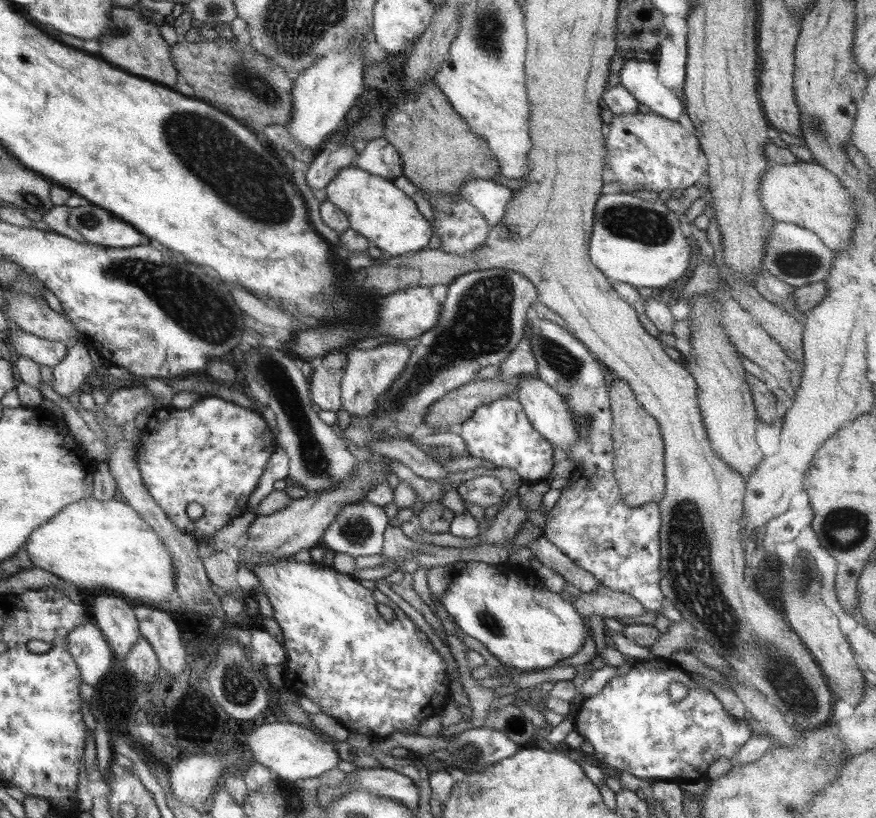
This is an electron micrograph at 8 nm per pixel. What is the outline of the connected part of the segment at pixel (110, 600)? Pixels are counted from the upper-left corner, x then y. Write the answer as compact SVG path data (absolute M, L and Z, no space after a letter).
M105 590L95 593L91 616L108 641L114 658L123 660L141 637L133 605Z

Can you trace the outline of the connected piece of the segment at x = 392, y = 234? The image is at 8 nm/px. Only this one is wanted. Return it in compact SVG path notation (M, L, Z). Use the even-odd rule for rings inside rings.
M348 166L325 186L327 199L349 218L350 228L367 238L388 256L400 256L428 248L432 227L418 211L414 200L392 180Z

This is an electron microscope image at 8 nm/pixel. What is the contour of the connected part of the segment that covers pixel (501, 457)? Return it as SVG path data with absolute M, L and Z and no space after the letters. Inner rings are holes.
M512 394L480 406L462 423L460 436L466 443L467 455L481 458L488 462L490 467L512 468L518 472L525 484L546 480L555 464L555 460L552 459L553 446L533 427L520 400Z

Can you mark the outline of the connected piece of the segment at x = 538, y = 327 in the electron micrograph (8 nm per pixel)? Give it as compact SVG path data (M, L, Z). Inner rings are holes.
M535 316L528 317L525 336L530 343L530 350L536 356L536 377L548 386L552 386L568 403L573 422L576 422L578 442L570 449L567 459L572 460L575 469L568 477L568 483L560 489L560 498L556 505L547 512L546 531L544 536L553 542L572 562L587 570L602 585L631 594L639 600L648 611L662 610L666 598L662 592L661 572L661 544L659 532L661 530L661 515L659 502L647 502L642 507L626 506L621 497L621 488L614 474L614 453L612 446L612 422L608 382L604 376L604 366L594 358L594 355L568 329L564 329L554 322Z

